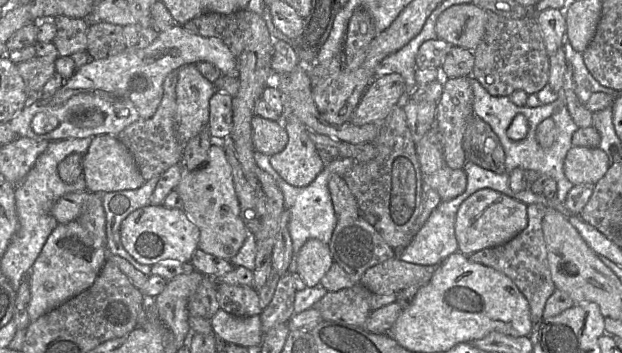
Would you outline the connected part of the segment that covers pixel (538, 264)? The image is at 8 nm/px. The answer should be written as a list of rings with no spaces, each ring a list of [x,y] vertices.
[[[527,205],[528,224],[526,228],[505,244],[485,248],[468,255],[468,259],[496,269],[508,276],[526,297],[533,323],[543,320],[543,312],[548,298],[556,289],[548,265],[542,220],[548,205]]]

